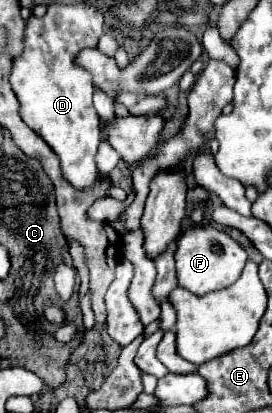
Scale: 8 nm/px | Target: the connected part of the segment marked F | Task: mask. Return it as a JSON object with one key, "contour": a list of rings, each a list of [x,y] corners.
{"contour":[[[192,227],[184,231],[178,239],[178,249],[174,257],[176,257],[178,285],[196,295],[206,295],[210,291],[218,291],[232,285],[240,277],[248,261],[246,251],[228,233],[216,227]]]}

